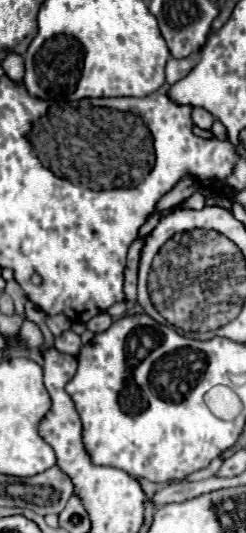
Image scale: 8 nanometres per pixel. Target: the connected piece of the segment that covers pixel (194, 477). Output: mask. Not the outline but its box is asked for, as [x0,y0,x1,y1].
[188,457,222,481]

